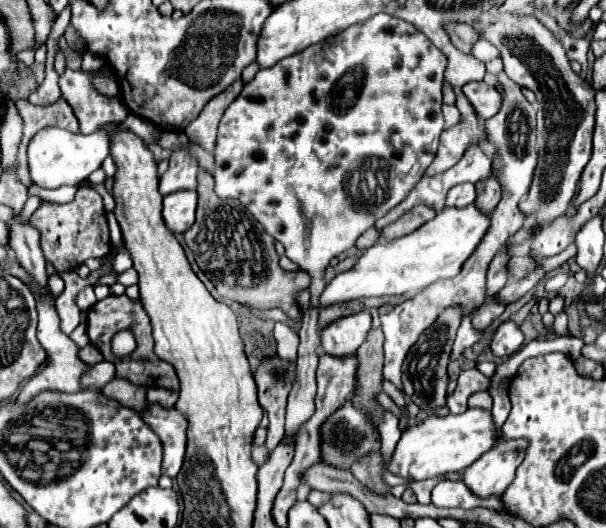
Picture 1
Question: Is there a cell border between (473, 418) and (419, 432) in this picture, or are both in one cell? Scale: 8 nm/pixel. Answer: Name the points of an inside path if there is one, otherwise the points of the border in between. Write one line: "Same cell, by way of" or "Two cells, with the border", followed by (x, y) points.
Same cell, by way of (446, 425)

